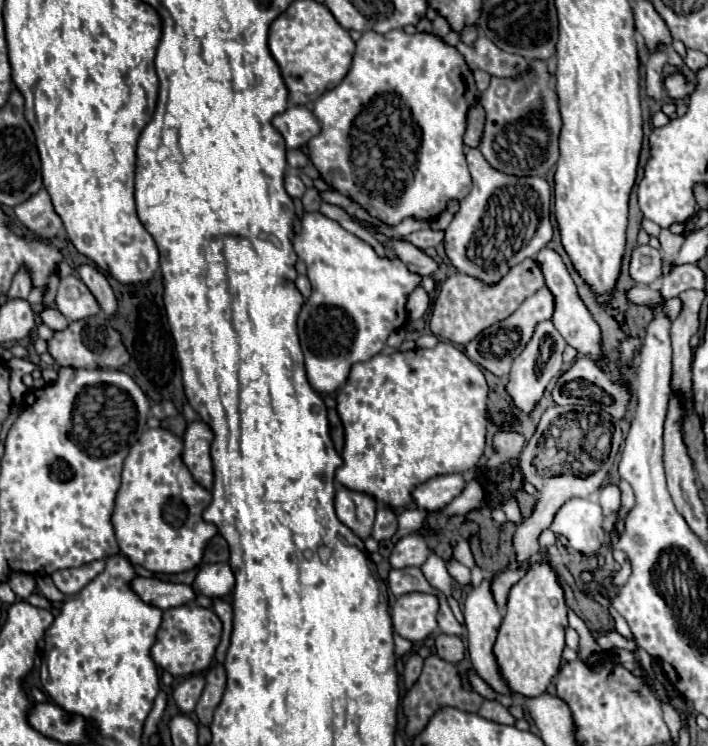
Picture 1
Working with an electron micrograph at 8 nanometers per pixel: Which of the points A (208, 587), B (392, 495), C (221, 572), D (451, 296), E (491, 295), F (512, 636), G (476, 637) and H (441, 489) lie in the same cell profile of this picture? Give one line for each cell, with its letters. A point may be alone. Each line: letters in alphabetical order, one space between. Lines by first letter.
A C
B
D E
F
G
H

